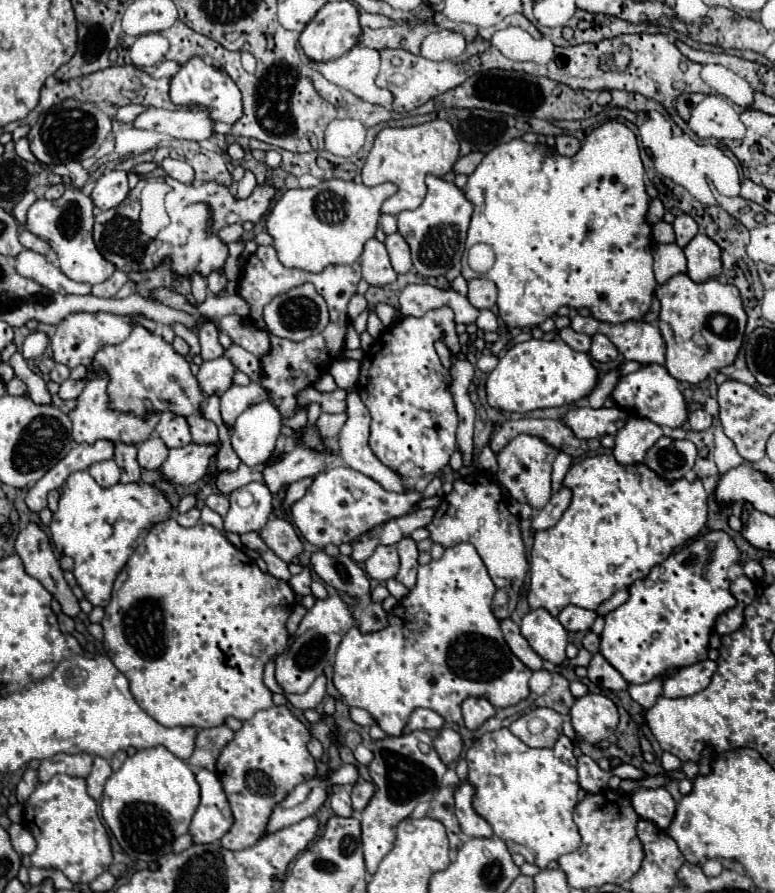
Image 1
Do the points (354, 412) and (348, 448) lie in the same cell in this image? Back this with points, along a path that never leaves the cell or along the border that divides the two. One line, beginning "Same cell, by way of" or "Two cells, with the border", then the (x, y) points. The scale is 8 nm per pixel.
Same cell, by way of (352, 430)

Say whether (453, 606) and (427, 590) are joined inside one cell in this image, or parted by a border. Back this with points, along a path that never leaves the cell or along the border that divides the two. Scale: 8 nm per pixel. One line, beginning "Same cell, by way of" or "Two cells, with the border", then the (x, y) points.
Same cell, by way of (437, 603)

